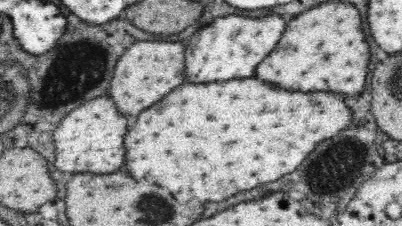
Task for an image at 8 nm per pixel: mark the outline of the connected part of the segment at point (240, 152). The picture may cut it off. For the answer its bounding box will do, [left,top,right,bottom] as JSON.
[124,77,350,203]

